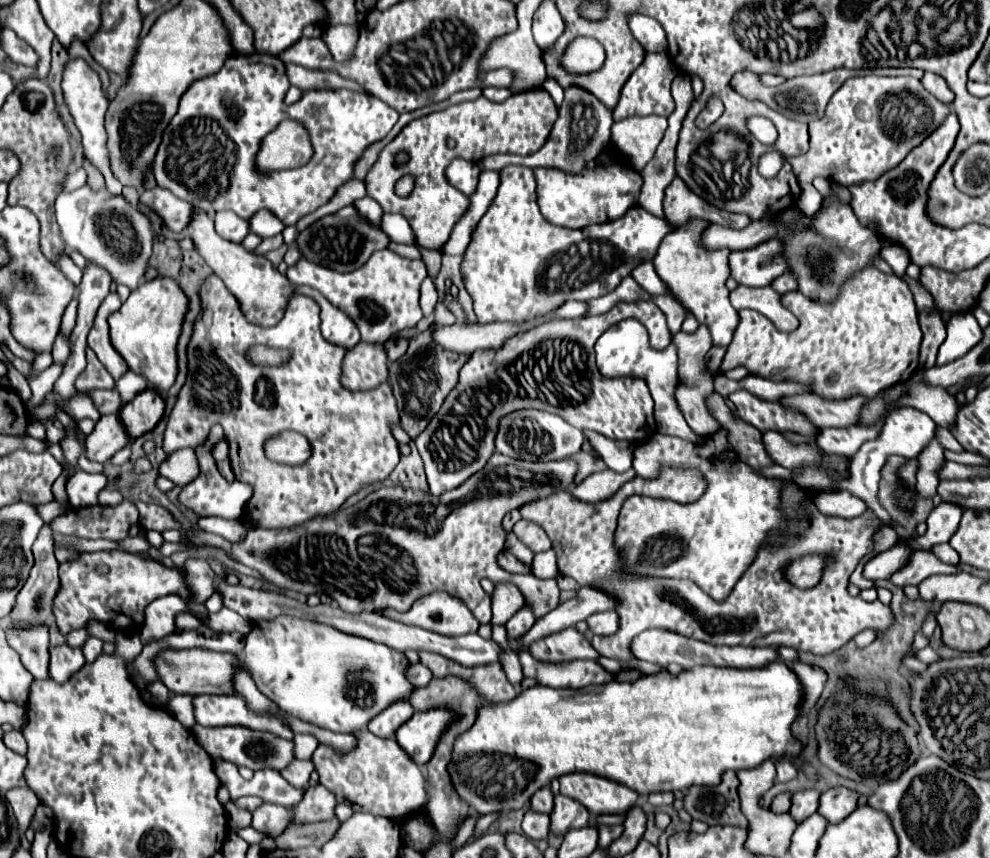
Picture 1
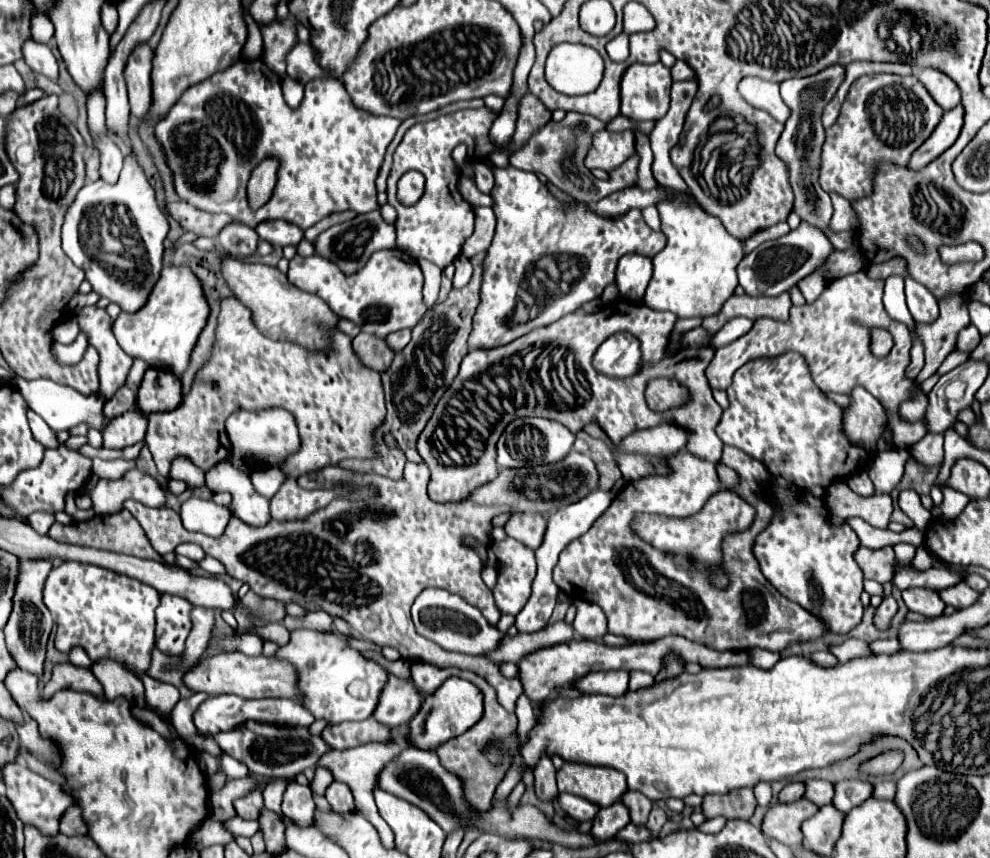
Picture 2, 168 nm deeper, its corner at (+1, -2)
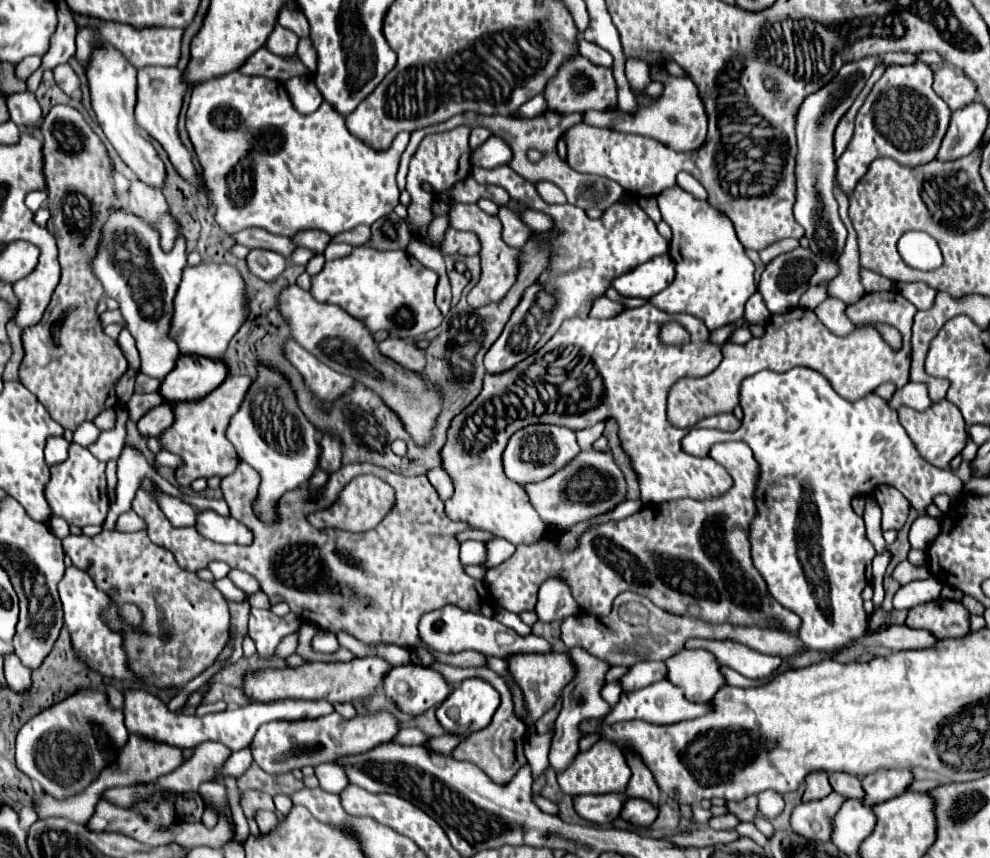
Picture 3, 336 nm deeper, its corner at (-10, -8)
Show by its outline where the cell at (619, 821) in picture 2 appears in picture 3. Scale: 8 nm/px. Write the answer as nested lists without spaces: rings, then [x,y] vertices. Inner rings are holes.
[[[627,799],[621,811],[621,819],[635,827],[649,827],[655,821],[655,817],[657,817],[657,809],[651,803],[639,799]]]

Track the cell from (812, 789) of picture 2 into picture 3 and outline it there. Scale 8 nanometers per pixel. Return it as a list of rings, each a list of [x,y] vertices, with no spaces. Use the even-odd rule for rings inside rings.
[[[831,773],[829,783],[835,793],[839,793],[845,799],[861,799],[863,797],[863,787],[859,777],[851,777],[847,773]]]

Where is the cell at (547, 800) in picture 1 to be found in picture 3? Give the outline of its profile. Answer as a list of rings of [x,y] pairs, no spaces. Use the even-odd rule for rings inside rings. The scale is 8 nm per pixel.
[[[573,647],[569,651],[569,655],[575,663],[579,663],[579,677],[575,679],[575,683],[571,683],[571,685],[567,685],[567,689],[563,689],[563,709],[555,721],[557,729],[555,729],[555,737],[551,741],[551,749],[549,749],[549,765],[553,767],[555,773],[563,773],[577,755],[577,743],[581,739],[579,737],[579,721],[583,721],[587,717],[605,717],[609,713],[609,705],[599,695],[599,691],[603,687],[605,671],[609,669],[609,665],[605,661],[599,661],[591,653],[585,653],[581,647]]]

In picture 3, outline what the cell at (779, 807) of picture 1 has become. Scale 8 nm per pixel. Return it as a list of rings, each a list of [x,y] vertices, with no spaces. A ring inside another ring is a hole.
[[[811,773],[811,777],[807,777],[805,781],[807,781],[807,787],[805,787],[805,793],[803,793],[803,801],[823,799],[823,797],[827,797],[831,793],[827,773]]]

